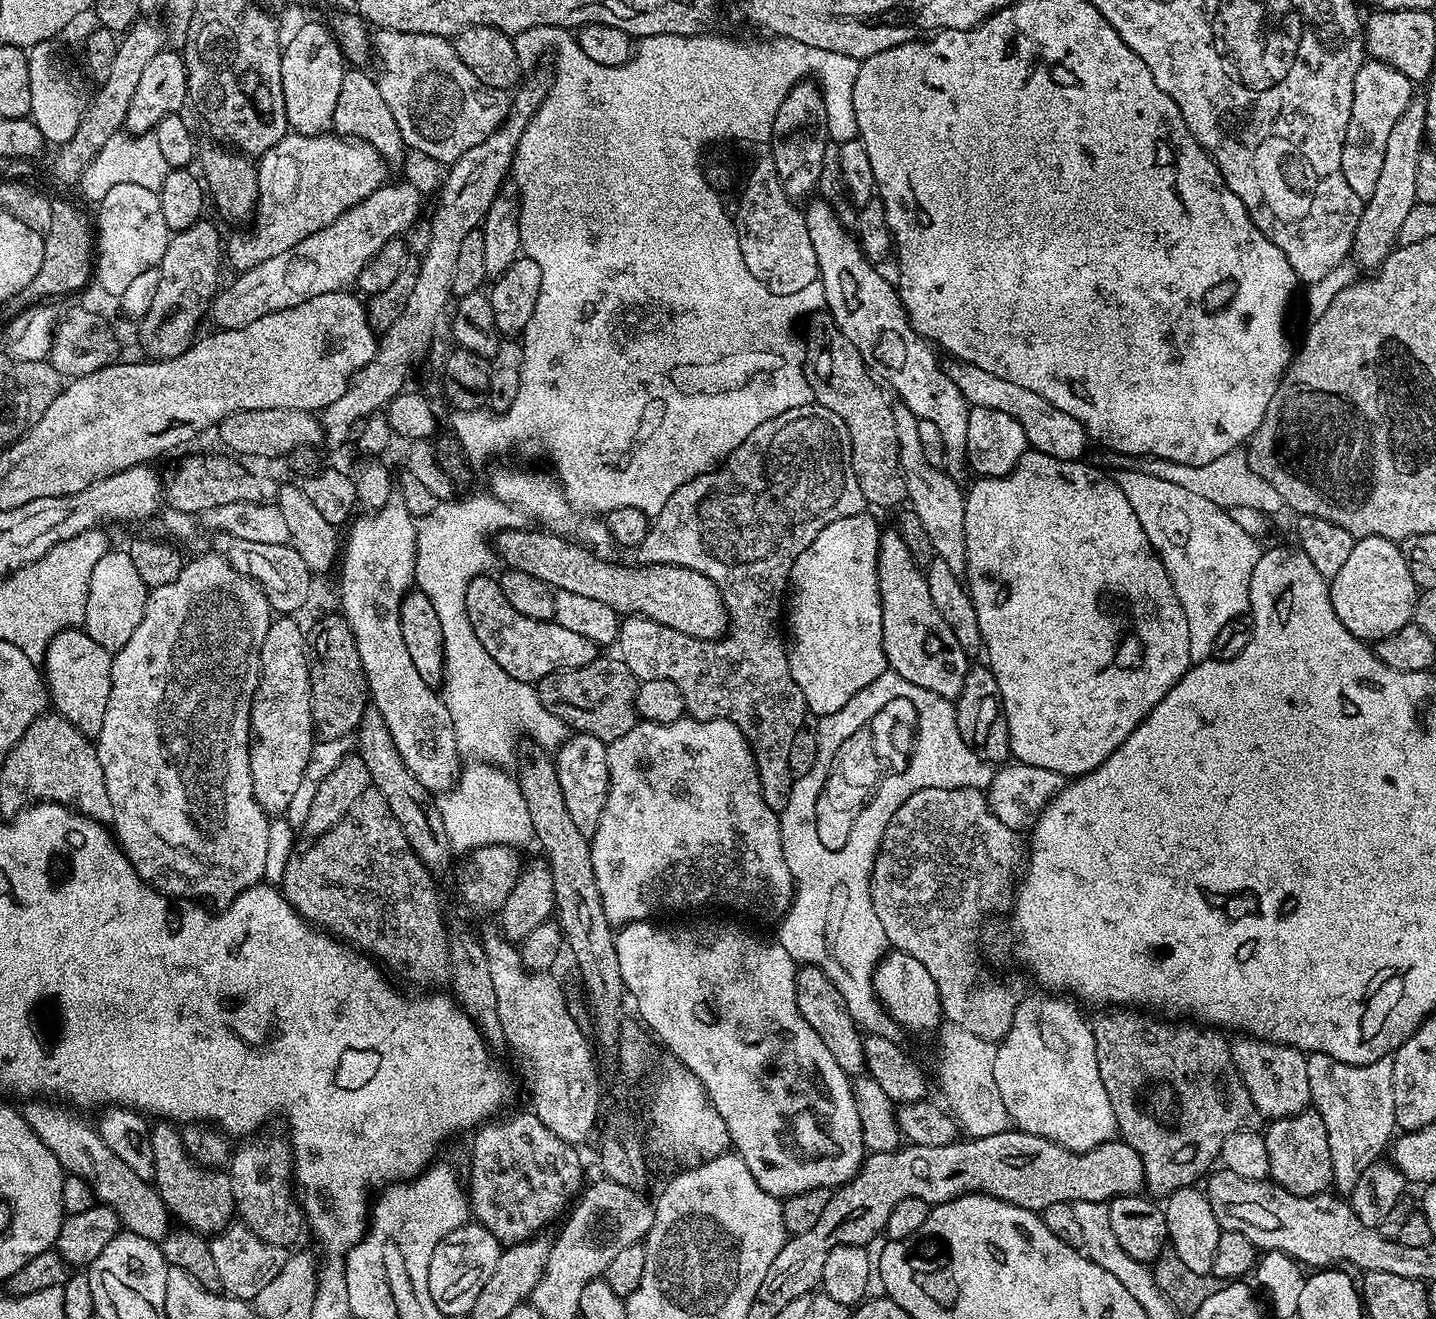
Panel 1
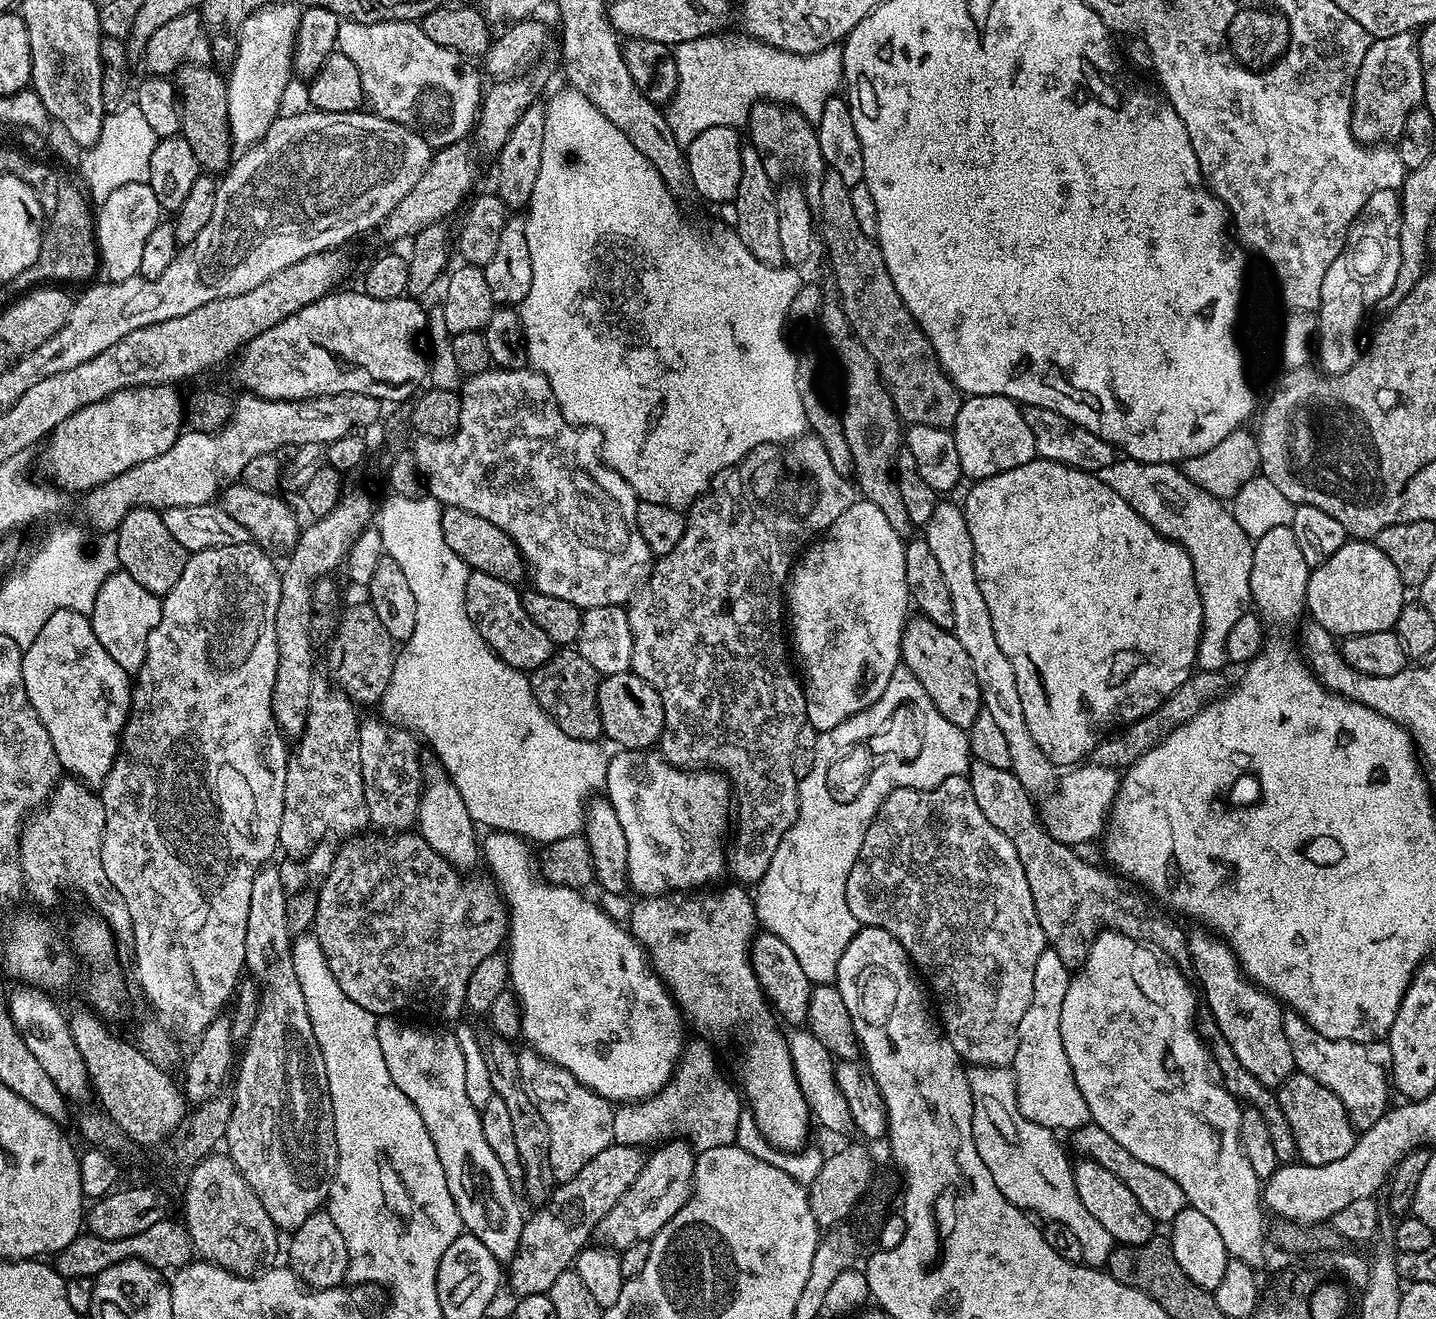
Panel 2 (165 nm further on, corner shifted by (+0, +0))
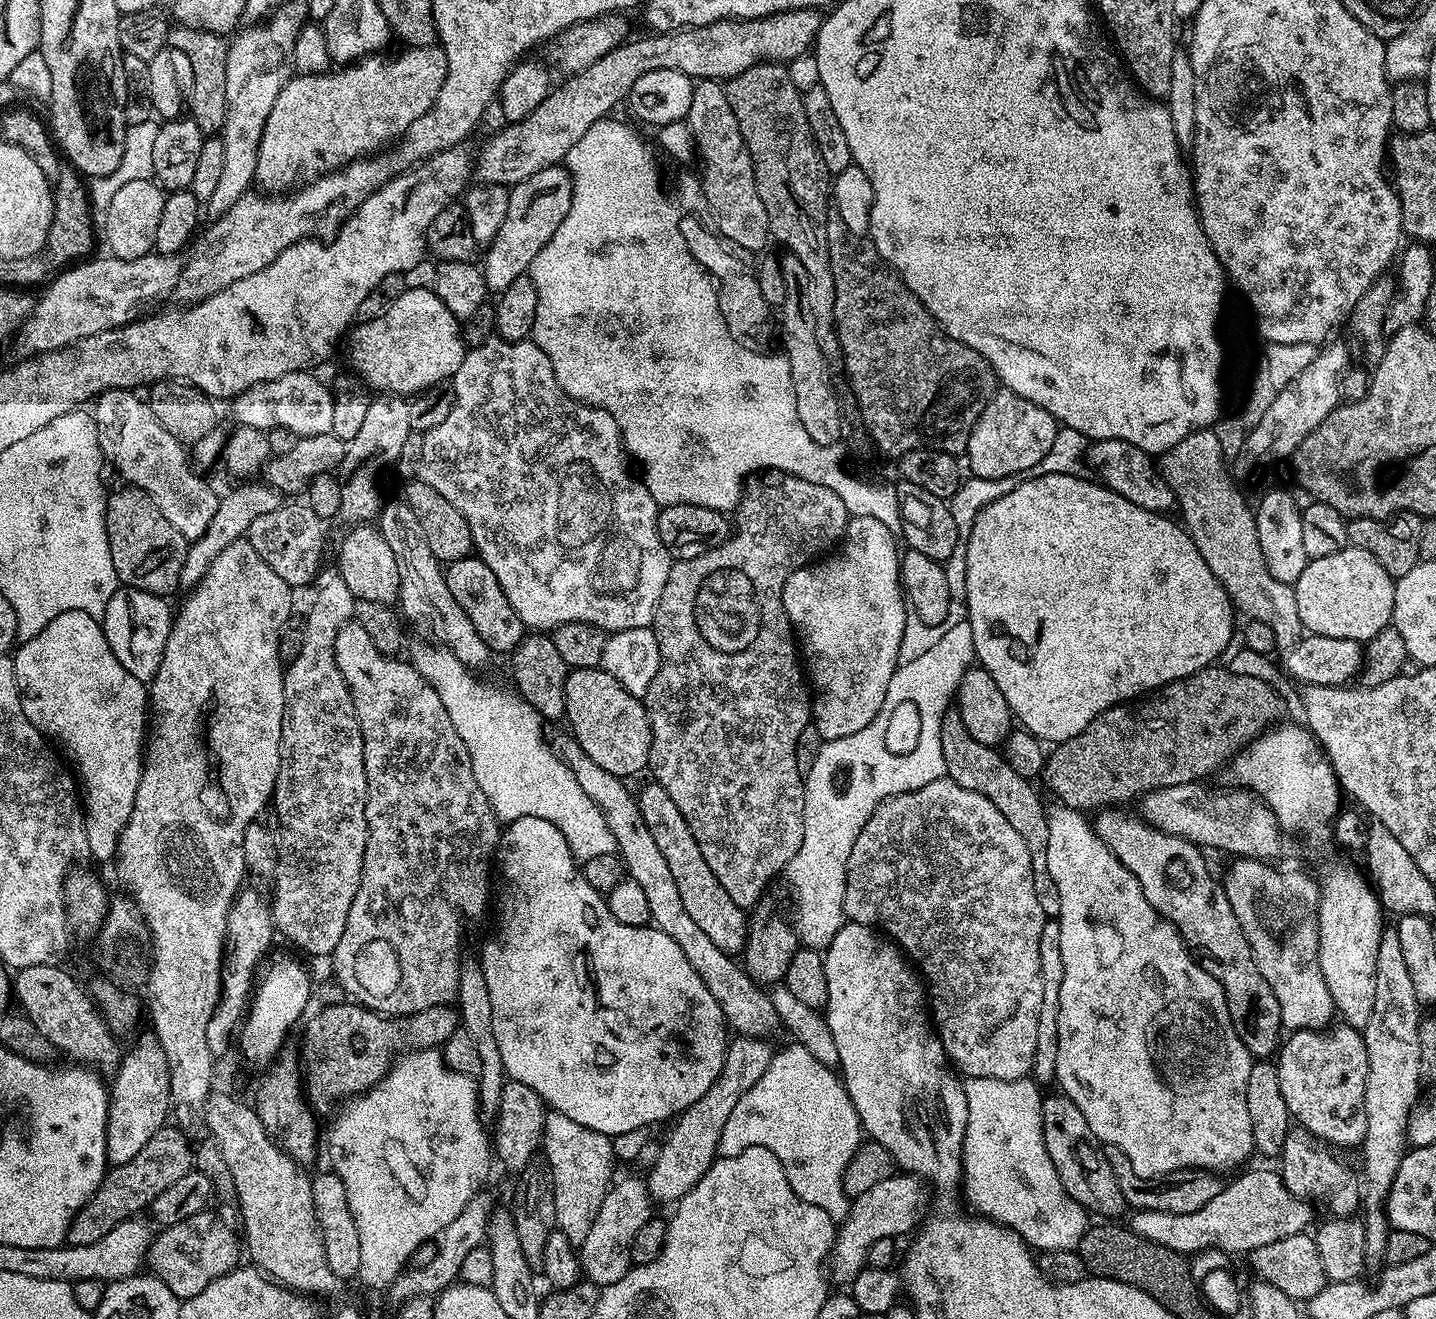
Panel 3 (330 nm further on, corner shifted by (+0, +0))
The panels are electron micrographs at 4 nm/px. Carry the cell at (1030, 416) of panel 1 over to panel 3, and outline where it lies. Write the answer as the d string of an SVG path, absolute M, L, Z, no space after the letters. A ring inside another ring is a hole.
M1094 440L1087 445L1086 464L1097 472L1099 483L1117 492L1126 502L1134 502L1134 506L1142 506L1151 512L1168 514L1176 508L1174 490L1162 478L1157 461L1138 446L1130 446L1130 442L1121 440Z

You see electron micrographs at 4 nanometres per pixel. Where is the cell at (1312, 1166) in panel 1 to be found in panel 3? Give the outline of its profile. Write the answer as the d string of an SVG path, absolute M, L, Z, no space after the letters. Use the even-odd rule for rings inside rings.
M1336 1022L1327 1030L1304 1028L1289 1037L1281 1043L1274 1060L1289 1117L1325 1145L1363 1145L1368 1059L1361 1029Z

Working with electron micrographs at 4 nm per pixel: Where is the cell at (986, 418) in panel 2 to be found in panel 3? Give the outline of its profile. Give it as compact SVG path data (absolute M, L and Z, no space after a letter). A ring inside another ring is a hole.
M997 391L978 422L974 422L966 453L968 472L980 479L1000 479L1029 469L1049 454L1057 429L1057 420L1042 406L1034 406L1034 402L1013 392Z

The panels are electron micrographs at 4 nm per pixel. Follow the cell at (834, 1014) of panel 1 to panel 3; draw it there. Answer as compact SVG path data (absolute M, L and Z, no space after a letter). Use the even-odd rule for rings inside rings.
M648 782L636 796L636 804L640 807L642 818L654 838L658 842L658 850L662 850L662 858L666 858L666 866L670 866L670 874L678 886L678 895L682 898L682 906L686 906L686 914L694 918L698 925L718 950L729 954L743 953L748 938L749 917L745 909L739 908L722 890L714 870L706 866L706 858L702 858L702 850L698 850L698 842L694 842L694 834L690 834L690 826L686 826L686 818L674 806L674 798L666 794L661 784Z

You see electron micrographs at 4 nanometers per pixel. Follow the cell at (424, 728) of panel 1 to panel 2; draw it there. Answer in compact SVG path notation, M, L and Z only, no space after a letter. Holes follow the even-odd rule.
M432 762L432 765L427 765L427 767L424 768L424 786L420 793L420 809L418 810L416 818L418 821L418 835L420 835L423 840L425 840L425 842L428 843L429 846L432 847L432 849L434 849L438 854L442 854L442 858L446 858L446 862L450 862L452 864L452 867L455 868L457 872L461 874L468 874L468 871L470 871L476 863L478 865L481 863L482 848L481 845L478 843L478 836L476 840L476 831L478 831L477 825L473 823L470 814L467 813L466 804L462 800L461 794L455 788L454 782L449 779L448 773L445 772L443 765L441 765L439 762Z

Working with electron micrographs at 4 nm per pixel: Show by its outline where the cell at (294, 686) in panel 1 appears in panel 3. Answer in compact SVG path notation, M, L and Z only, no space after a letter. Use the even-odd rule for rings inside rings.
M373 395L358 434L345 443L344 457L338 469L342 477L340 516L343 519L352 520L348 522L372 522L379 517L382 507L380 483L387 478L392 463L403 454L408 436L412 435L409 401L403 396Z

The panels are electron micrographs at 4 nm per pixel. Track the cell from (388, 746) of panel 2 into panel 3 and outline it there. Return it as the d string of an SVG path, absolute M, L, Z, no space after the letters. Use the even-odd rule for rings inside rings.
M355 622L343 624L338 632L334 646L334 656L338 662L338 670L350 690L350 698L354 702L354 710L358 714L358 722L362 730L364 743L364 765L366 766L366 782L368 783L368 801L366 802L366 822L368 823L368 841L362 866L362 878L358 886L358 894L354 894L354 902L350 902L350 914L346 914L346 930L342 930L342 938L332 951L330 963L340 988L345 997L365 1008L381 1014L407 1016L414 1012L425 1012L439 1004L451 1005L460 991L460 943L464 940L464 919L472 920L480 916L488 908L488 871L493 871L494 857L500 847L502 835L501 821L497 820L490 802L483 794L482 788L474 778L474 767L471 766L470 753L465 742L446 712L437 690L419 673L419 670L407 659L393 658L382 654L378 646L374 646L370 634L362 630Z

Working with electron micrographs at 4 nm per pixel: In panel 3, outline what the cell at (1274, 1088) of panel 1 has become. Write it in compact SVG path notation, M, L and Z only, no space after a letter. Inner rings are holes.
M1108 806L1095 813L1096 833L1116 855L1118 862L1122 862L1122 866L1126 866L1126 870L1130 870L1130 874L1138 878L1138 886L1142 886L1142 894L1146 894L1146 902L1150 902L1150 906L1154 906L1156 912L1179 930L1184 945L1195 956L1202 970L1209 972L1220 983L1228 999L1232 1025L1238 1038L1242 1038L1242 1046L1250 1050L1253 1058L1271 1057L1282 1043L1278 998L1274 998L1274 990L1270 990L1266 978L1258 974L1258 966L1254 962L1250 942L1246 942L1246 934L1242 934L1242 926L1238 926L1238 918L1234 918L1234 910L1230 906L1230 898L1226 898L1223 883L1217 877L1216 880L1212 877L1212 872L1204 861L1205 853L1186 838L1160 832L1152 825L1144 823L1139 815L1127 816L1120 808L1123 807Z

